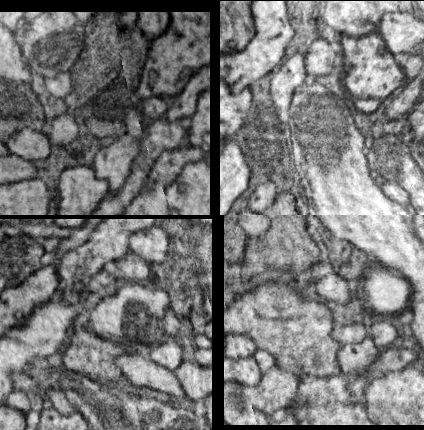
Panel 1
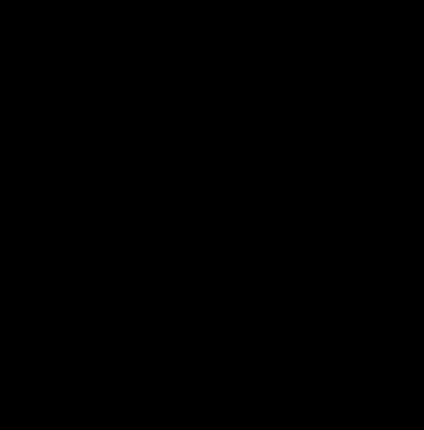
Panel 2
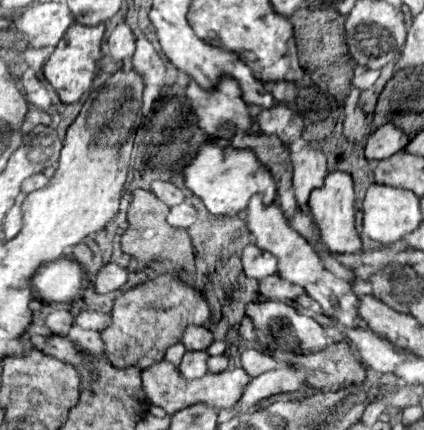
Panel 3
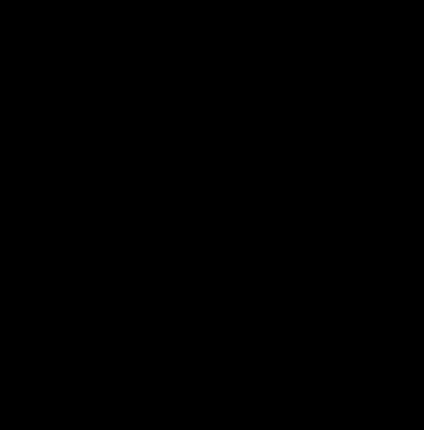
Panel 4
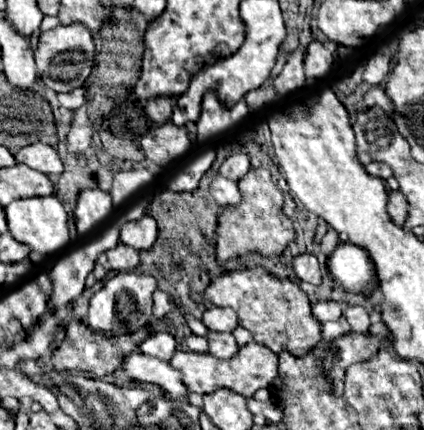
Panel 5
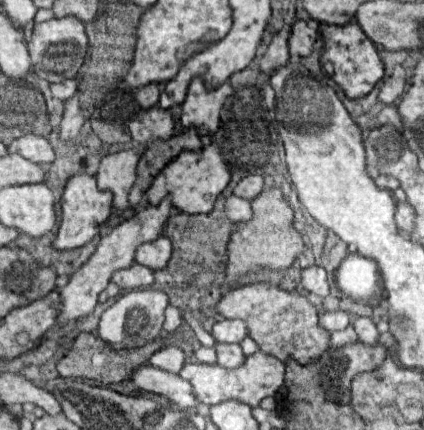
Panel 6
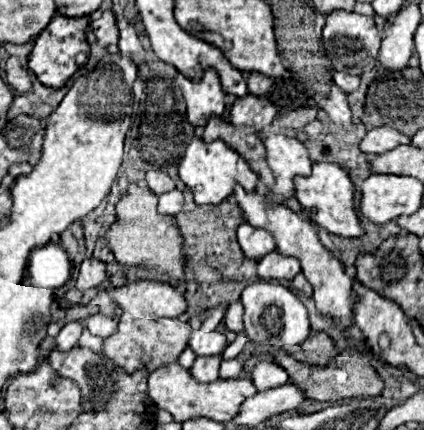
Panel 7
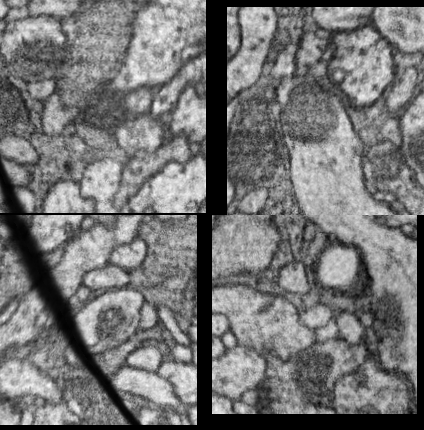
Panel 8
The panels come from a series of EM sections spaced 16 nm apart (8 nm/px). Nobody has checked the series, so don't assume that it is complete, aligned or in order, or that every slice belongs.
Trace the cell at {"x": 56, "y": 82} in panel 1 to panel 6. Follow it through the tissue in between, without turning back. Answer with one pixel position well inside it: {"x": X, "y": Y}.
{"x": 63, "y": 91}

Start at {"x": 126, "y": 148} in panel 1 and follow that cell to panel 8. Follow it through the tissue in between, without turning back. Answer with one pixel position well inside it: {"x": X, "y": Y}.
{"x": 100, "y": 181}

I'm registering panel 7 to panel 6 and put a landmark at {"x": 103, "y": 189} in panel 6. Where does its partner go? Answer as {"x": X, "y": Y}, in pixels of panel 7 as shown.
{"x": 302, "y": 173}

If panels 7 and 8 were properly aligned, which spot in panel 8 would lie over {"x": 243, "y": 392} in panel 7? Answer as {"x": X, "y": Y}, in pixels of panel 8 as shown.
{"x": 169, "y": 373}

